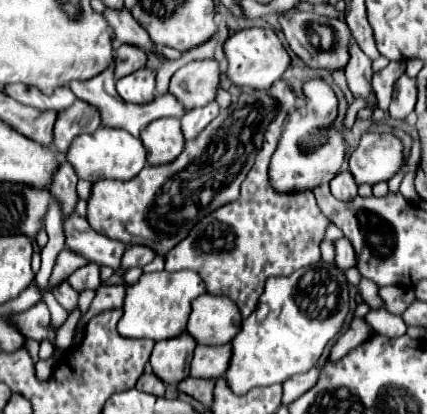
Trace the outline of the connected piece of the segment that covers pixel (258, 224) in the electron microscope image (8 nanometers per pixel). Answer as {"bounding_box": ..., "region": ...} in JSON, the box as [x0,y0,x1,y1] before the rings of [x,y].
{"bounding_box":[165,81,329,319],"region":[[[277,81],[269,93],[273,99],[279,99],[279,115],[267,127],[267,137],[263,139],[255,165],[241,185],[241,197],[201,219],[189,231],[187,239],[177,243],[165,257],[167,271],[197,271],[209,293],[225,295],[239,305],[243,319],[255,311],[267,277],[291,275],[301,267],[311,267],[321,261],[319,247],[329,225],[329,219],[317,207],[313,191],[279,193],[269,183],[269,159],[277,147],[285,115],[295,105],[295,95],[285,81]]]}

